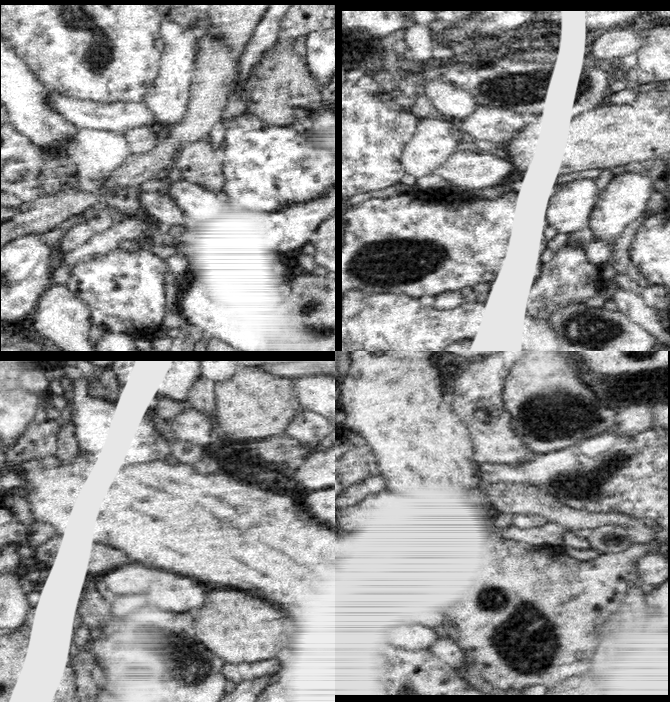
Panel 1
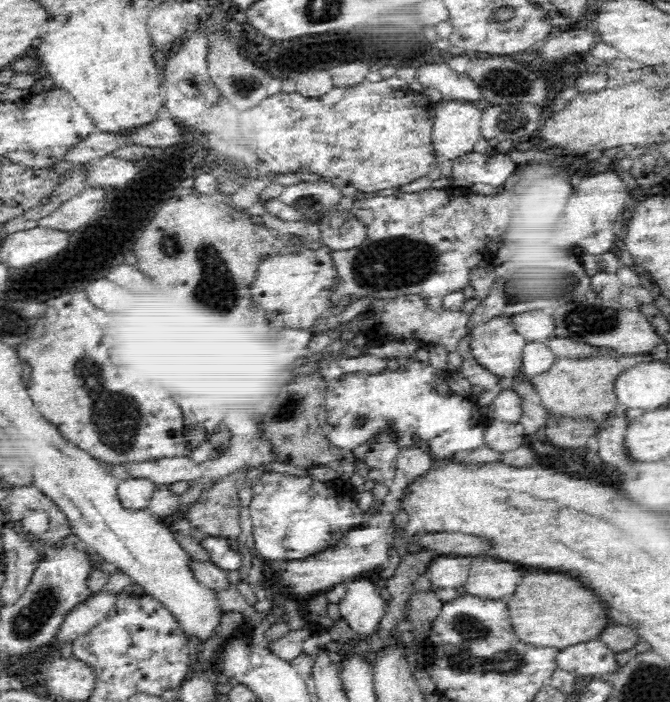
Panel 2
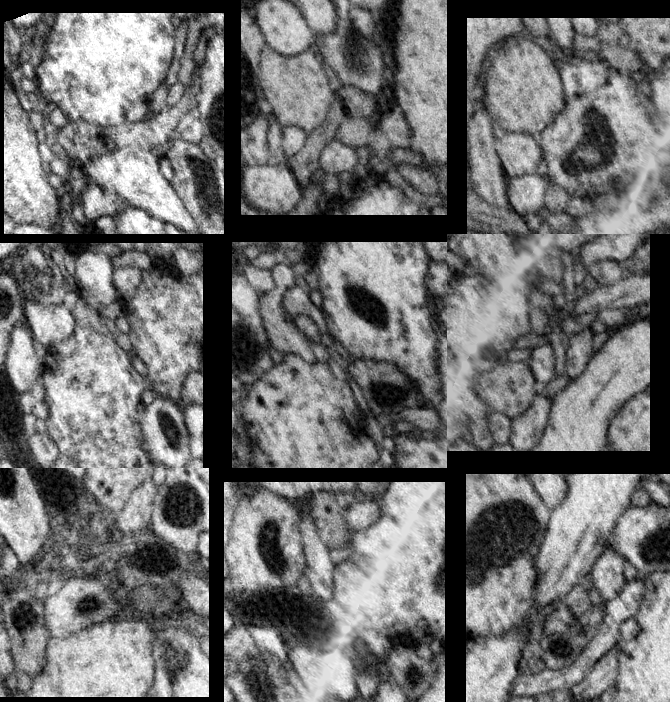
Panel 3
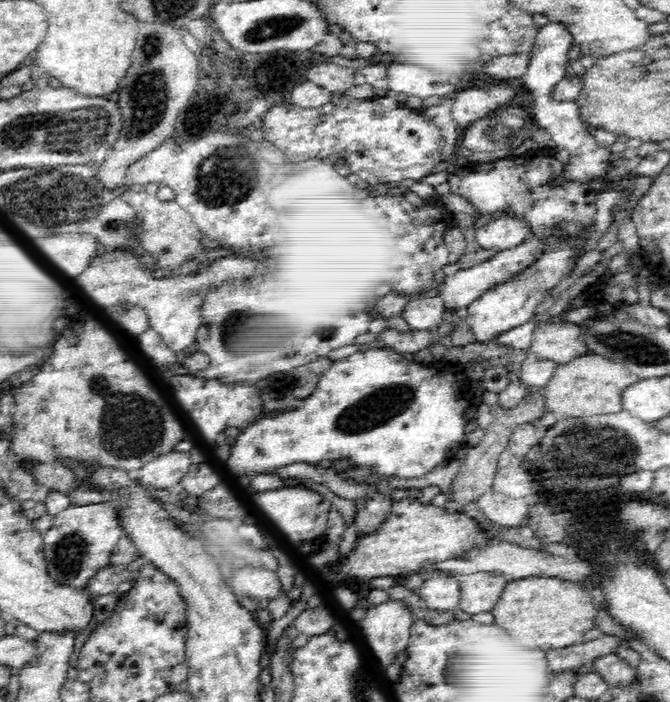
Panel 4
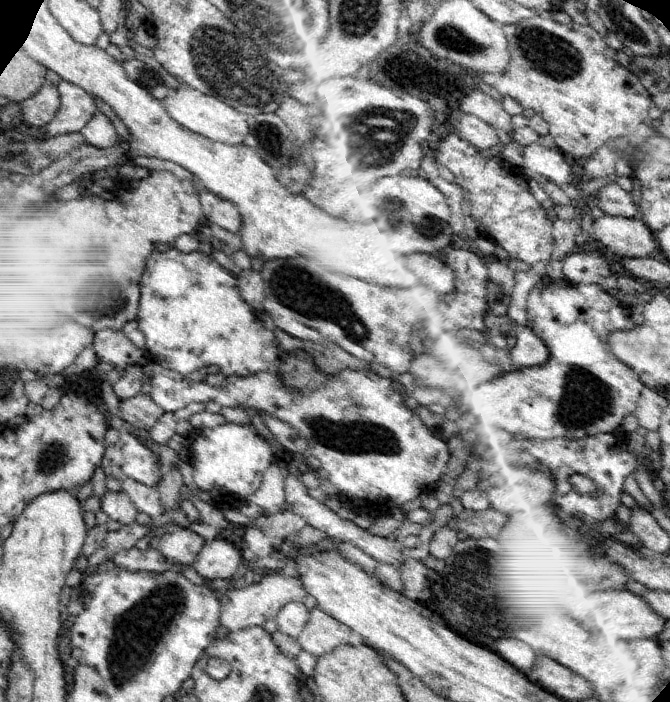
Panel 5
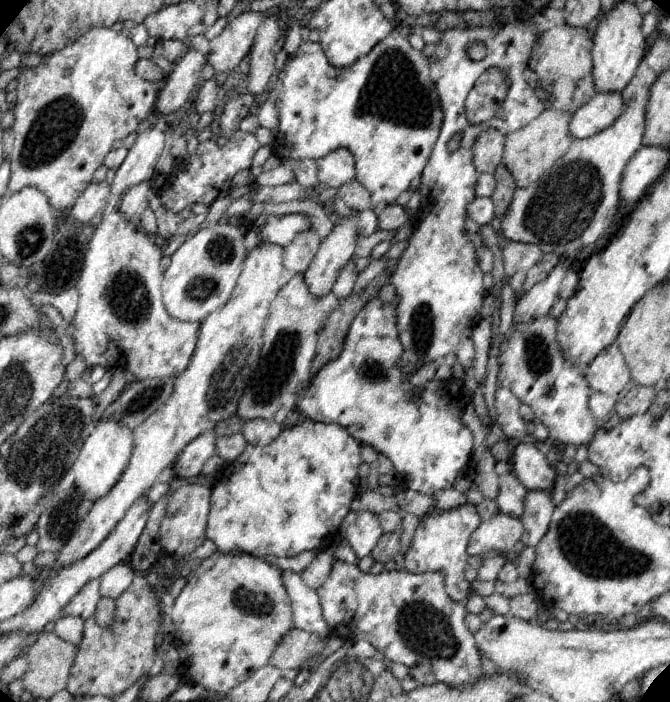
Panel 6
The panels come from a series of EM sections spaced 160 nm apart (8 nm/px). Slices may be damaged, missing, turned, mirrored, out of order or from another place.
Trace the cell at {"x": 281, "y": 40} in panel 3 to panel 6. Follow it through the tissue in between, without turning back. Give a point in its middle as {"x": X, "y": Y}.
{"x": 599, "y": 112}

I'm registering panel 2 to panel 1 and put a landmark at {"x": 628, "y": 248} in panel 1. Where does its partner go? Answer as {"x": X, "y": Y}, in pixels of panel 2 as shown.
{"x": 613, "y": 235}

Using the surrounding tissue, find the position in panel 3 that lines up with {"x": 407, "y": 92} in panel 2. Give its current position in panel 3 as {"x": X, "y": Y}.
{"x": 41, "y": 382}

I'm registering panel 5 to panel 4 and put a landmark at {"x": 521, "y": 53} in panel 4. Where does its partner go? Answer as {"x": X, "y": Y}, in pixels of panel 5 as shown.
{"x": 665, "y": 220}

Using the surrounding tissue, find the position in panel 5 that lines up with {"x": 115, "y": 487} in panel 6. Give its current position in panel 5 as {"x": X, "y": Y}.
{"x": 198, "y": 141}

